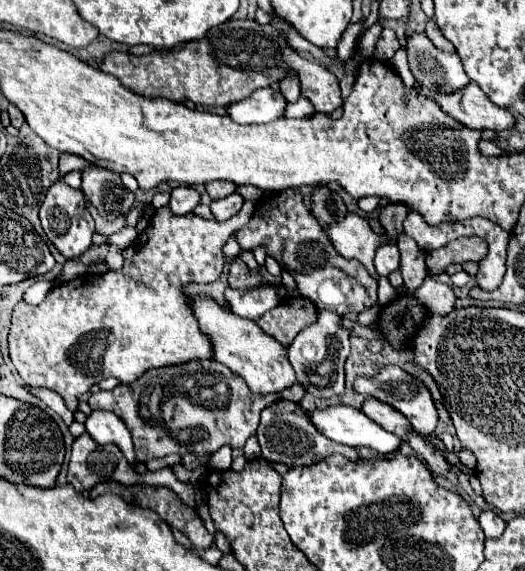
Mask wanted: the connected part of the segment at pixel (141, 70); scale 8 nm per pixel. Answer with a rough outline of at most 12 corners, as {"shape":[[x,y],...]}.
{"shape":[[229,19],[203,39],[99,69],[141,97],[229,107],[293,67],[315,111],[335,75],[271,25]]}

